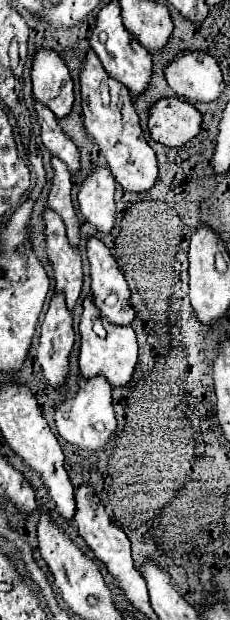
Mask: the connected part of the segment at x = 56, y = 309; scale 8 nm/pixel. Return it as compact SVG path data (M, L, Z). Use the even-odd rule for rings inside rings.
M55 293L45 313L37 347L37 361L43 369L43 375L53 387L63 385L67 377L73 341L75 333L71 311L65 305L63 293Z

